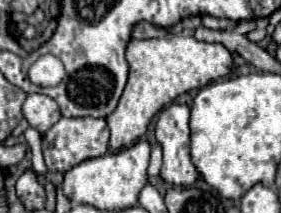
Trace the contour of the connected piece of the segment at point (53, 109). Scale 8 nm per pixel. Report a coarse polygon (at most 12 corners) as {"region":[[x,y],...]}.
{"region":[[27,95],[23,117],[43,133],[61,119],[51,97]]}

